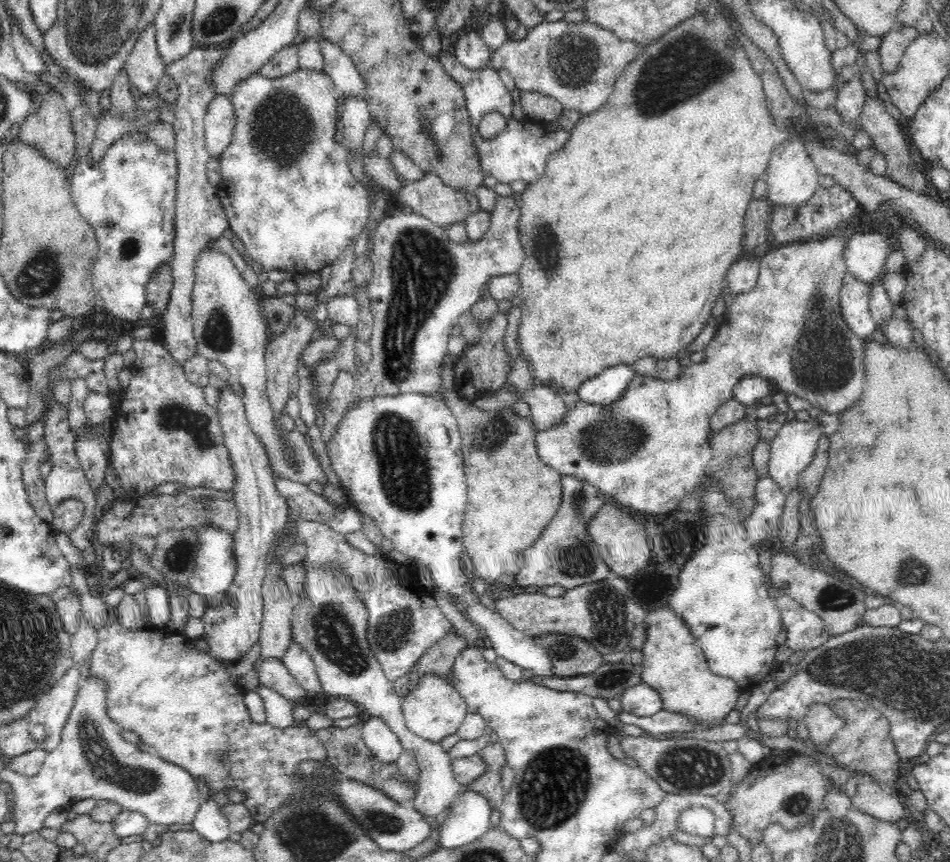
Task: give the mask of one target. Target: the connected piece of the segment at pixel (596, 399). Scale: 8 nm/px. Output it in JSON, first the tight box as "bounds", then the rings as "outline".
{"bounds":[578,364,638,406],"outline":[[[618,364],[606,368],[596,378],[590,378],[580,384],[578,397],[589,404],[610,406],[612,402],[622,398],[622,394],[626,392],[626,388],[630,386],[630,381],[636,374],[638,373],[632,369],[632,365]]]}

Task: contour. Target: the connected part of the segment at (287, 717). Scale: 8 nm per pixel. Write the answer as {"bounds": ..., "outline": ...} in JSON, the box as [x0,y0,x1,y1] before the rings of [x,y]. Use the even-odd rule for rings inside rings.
{"bounds":[254,683,295,729],"outline":[[[262,683],[256,685],[254,690],[263,698],[268,724],[279,729],[292,726],[295,721],[294,717],[292,717],[294,705],[290,703],[290,700]]]}

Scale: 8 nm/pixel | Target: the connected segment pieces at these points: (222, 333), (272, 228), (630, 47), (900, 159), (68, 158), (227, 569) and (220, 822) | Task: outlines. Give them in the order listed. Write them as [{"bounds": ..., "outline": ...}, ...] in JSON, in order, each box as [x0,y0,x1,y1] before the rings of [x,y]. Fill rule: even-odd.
[{"bounds":[192,241,328,484],"outline":[[[209,241],[201,248],[196,256],[195,284],[192,294],[193,335],[197,342],[197,354],[204,356],[208,361],[218,361],[230,372],[231,377],[242,385],[245,394],[242,396],[245,405],[245,414],[249,426],[255,432],[257,438],[266,449],[268,462],[274,478],[276,475],[284,477],[294,483],[310,484],[317,480],[320,484],[328,484],[328,478],[322,470],[318,459],[313,452],[307,435],[300,434],[298,430],[288,432],[276,425],[273,419],[272,406],[267,396],[267,371],[265,368],[265,347],[269,342],[270,332],[267,320],[263,315],[260,299],[261,296],[248,286],[248,283],[240,275],[240,271],[234,267],[231,258],[215,246],[215,242]]]},{"bounds":[216,70,369,272],"outline":[[[302,70],[290,72],[278,78],[266,78],[262,74],[250,75],[247,79],[238,82],[231,94],[232,106],[236,113],[233,136],[226,150],[219,156],[221,164],[222,179],[216,186],[220,201],[224,207],[229,220],[229,227],[234,236],[244,244],[250,258],[260,264],[262,270],[287,270],[288,272],[319,272],[334,262],[339,254],[352,244],[369,220],[369,194],[366,188],[352,176],[346,159],[346,148],[336,142],[335,134],[338,129],[340,115],[336,113],[337,102],[340,91],[333,80],[322,70]]]},{"bounds":[484,20,644,115],"outline":[[[584,20],[544,21],[527,31],[524,40],[514,40],[510,36],[491,54],[484,68],[505,68],[521,91],[541,92],[555,98],[563,110],[577,110],[582,115],[592,114],[606,104],[620,73],[644,48],[644,45],[620,40],[612,31]]]},{"bounds":[859,94,928,194],"outline":[[[866,94],[866,102],[859,116],[859,126],[871,136],[876,152],[882,152],[884,157],[886,157],[887,166],[885,176],[901,184],[904,188],[924,194],[928,190],[926,174],[912,160],[912,156],[910,156],[910,145],[908,145],[908,140],[904,138],[904,134],[900,131],[898,121],[890,116],[890,114],[884,112],[884,110],[885,107],[881,97],[872,97]]]},{"bounds":[18,88,75,167],"outline":[[[54,88],[47,94],[41,104],[38,104],[34,113],[30,113],[21,124],[18,140],[40,149],[44,157],[53,165],[68,167],[73,158],[75,149],[75,132],[71,125],[71,111],[64,102],[63,96]]]},{"bounds":[185,525,236,602],"outline":[[[202,525],[196,529],[198,529],[200,546],[197,550],[192,576],[188,578],[185,586],[188,590],[206,598],[207,602],[218,602],[226,594],[236,576],[236,557],[234,557],[234,549],[232,549],[232,544],[234,544],[232,534],[224,529],[212,527],[212,525]]]},{"bounds":[193,791,231,842],"outline":[[[210,791],[211,797],[200,804],[200,808],[193,820],[193,830],[201,835],[202,838],[210,842],[221,842],[230,837],[231,828],[228,819],[222,814],[220,807],[216,805],[213,799],[213,793]]]}]

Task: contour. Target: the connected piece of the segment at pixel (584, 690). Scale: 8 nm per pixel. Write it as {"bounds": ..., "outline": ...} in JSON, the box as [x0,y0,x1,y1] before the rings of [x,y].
{"bounds":[529,660,642,699],"outline":[[[630,660],[620,663],[602,663],[590,674],[573,675],[566,678],[559,676],[541,677],[534,675],[529,681],[539,683],[552,690],[585,694],[592,698],[619,699],[622,692],[631,686],[640,684],[642,668],[633,665]]]}

